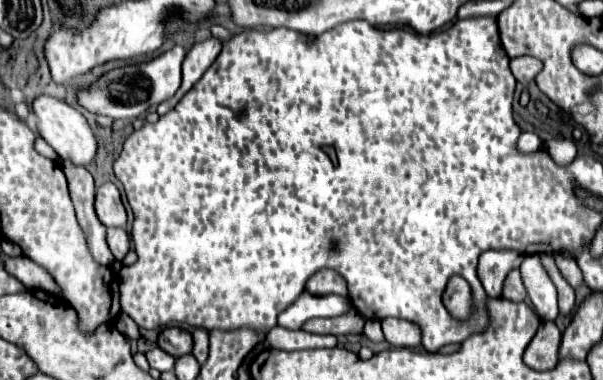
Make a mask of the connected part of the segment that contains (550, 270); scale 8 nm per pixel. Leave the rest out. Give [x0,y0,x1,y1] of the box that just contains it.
[541,254,575,316]

